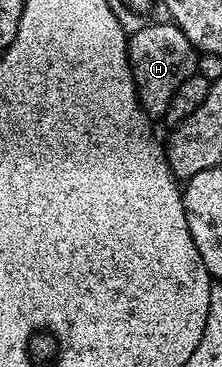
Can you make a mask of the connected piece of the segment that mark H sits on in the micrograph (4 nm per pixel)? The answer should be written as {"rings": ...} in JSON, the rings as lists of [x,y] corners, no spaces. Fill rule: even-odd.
{"rings":[[[163,20],[163,22],[154,22],[151,26],[150,23],[143,24],[135,34],[129,35],[126,44],[126,58],[130,61],[130,74],[134,78],[138,102],[151,119],[157,120],[165,115],[168,104],[172,104],[172,96],[176,96],[176,88],[180,88],[180,84],[184,84],[184,80],[191,78],[199,69],[200,54],[188,40],[188,36],[180,32],[178,26],[169,20]]]}

